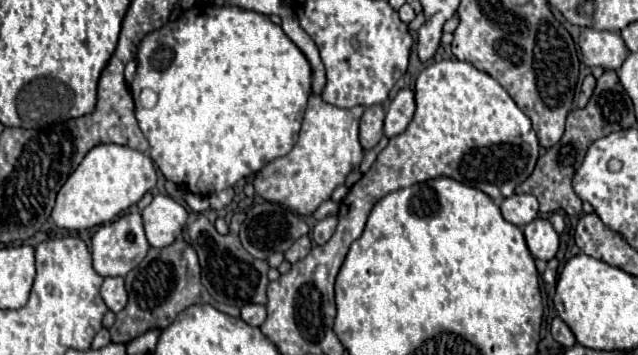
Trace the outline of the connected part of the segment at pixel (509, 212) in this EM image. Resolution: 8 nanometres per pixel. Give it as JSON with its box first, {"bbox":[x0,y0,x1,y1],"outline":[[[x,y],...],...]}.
{"bbox":[501,193,539,227],"outline":[[[515,193],[501,203],[501,213],[503,213],[505,221],[509,221],[517,227],[523,227],[537,217],[539,205],[537,205],[537,199],[533,195],[529,195],[529,193],[517,195]]]}

